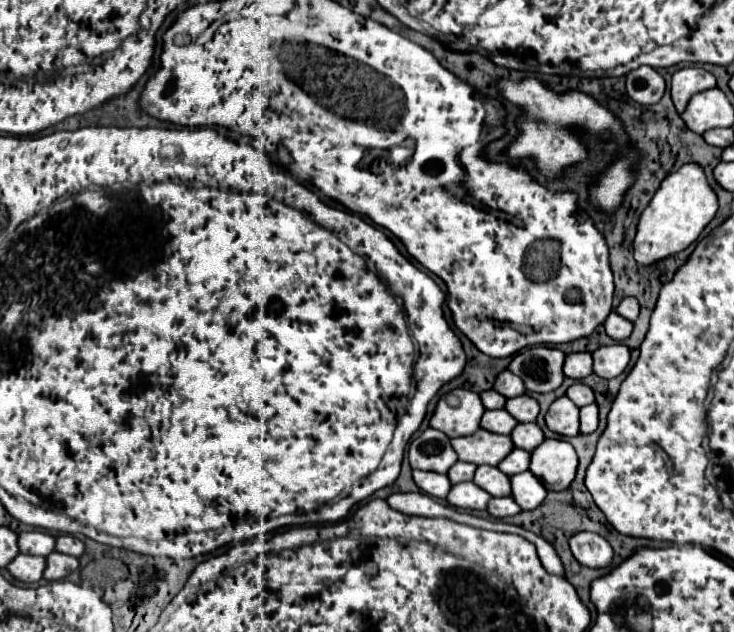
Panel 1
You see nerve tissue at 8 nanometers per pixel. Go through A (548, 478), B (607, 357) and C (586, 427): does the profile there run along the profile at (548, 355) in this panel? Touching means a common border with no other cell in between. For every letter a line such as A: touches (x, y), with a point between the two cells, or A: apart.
A: apart
B: apart
C: apart

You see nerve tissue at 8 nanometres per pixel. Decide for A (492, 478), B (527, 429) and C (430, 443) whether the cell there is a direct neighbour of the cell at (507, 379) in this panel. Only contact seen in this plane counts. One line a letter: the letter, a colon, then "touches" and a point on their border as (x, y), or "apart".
A: apart
B: apart
C: apart

